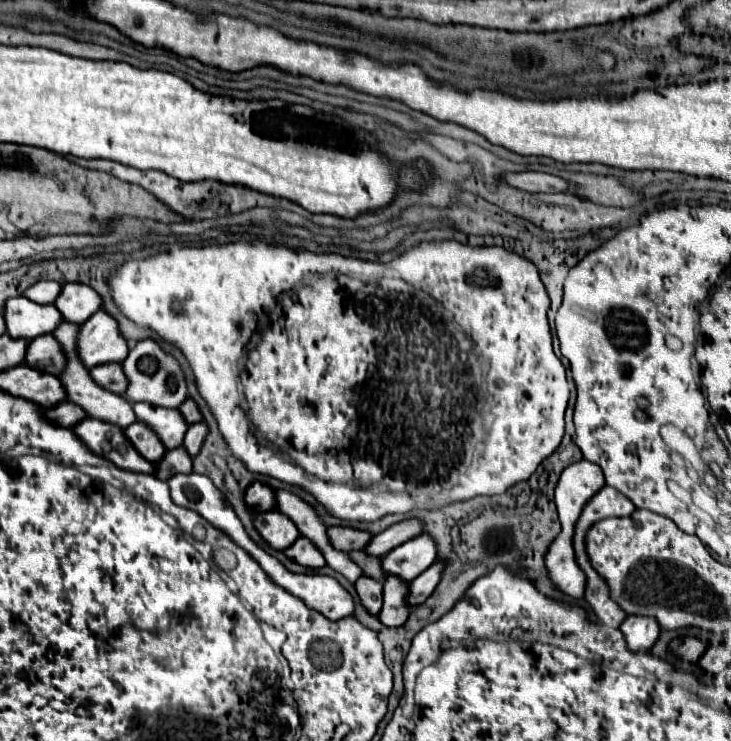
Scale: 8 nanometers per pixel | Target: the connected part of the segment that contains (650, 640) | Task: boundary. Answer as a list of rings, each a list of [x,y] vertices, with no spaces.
[[[627,616],[619,630],[623,632],[627,648],[631,652],[649,652],[661,632],[653,622],[653,618],[641,618],[641,616],[633,616],[633,618]]]

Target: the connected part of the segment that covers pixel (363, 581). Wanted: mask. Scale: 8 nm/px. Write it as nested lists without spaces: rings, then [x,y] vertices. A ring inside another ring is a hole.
[[[361,576],[355,582],[355,590],[357,590],[359,598],[361,598],[361,604],[367,608],[367,612],[377,616],[379,610],[381,610],[381,604],[383,604],[383,584],[375,582],[373,578]]]

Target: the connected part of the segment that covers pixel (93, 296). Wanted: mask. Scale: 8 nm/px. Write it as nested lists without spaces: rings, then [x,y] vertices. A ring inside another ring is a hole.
[[[73,282],[61,286],[61,292],[53,304],[65,322],[81,324],[101,308],[101,298],[93,288]]]

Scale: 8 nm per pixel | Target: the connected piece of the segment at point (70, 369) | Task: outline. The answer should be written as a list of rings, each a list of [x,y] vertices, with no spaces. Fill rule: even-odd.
[[[59,326],[55,328],[53,332],[53,338],[57,340],[57,344],[61,346],[63,354],[65,354],[65,370],[59,374],[59,380],[65,388],[65,394],[67,394],[67,400],[81,406],[85,410],[85,414],[89,418],[95,418],[95,420],[101,420],[101,422],[109,422],[109,424],[115,424],[119,428],[127,428],[131,426],[137,418],[133,418],[133,408],[129,402],[125,402],[123,396],[117,396],[117,394],[109,394],[107,390],[101,390],[93,378],[89,378],[89,370],[85,370],[85,366],[81,366],[81,362],[77,362],[77,354],[73,354],[73,334],[77,334],[77,326]]]

